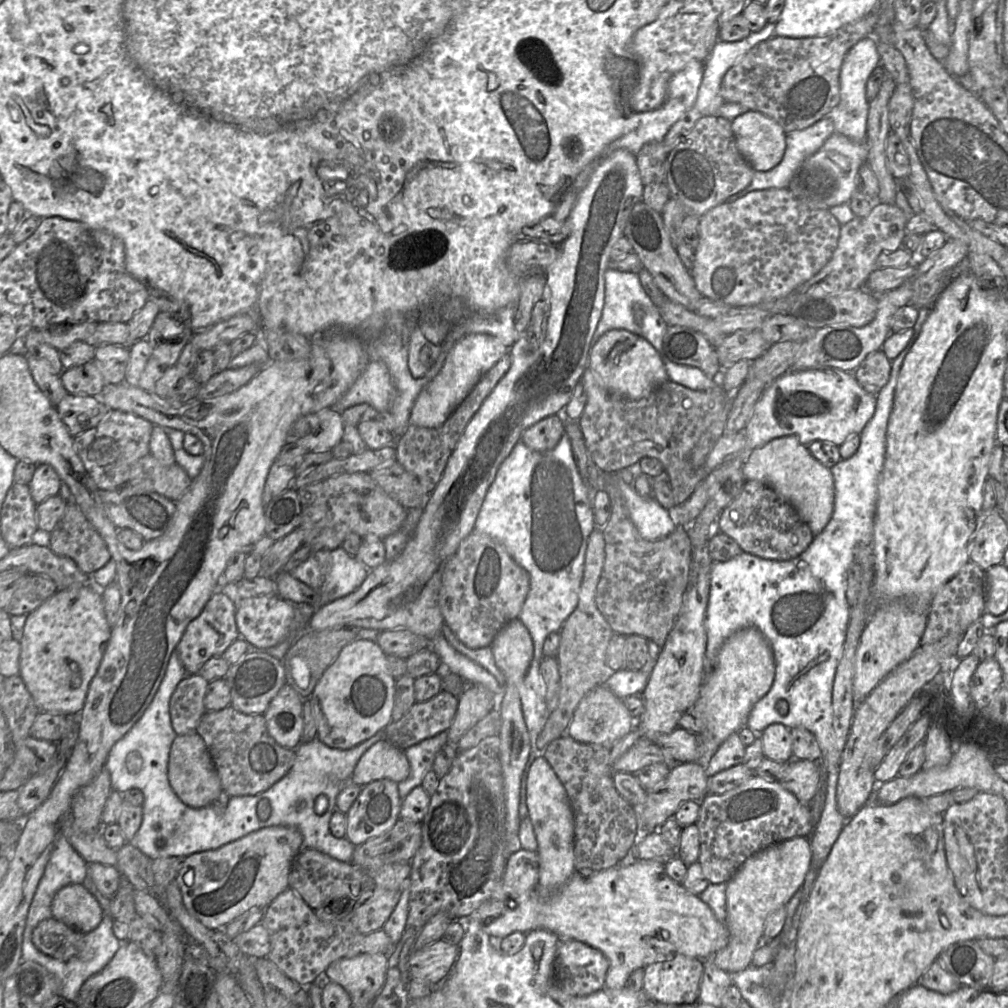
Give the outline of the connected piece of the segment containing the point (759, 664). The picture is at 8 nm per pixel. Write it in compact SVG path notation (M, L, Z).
M743 628L731 635L719 650L714 665L704 679L694 706L705 722L704 753L696 761L706 767L719 746L732 733L746 726L753 705L771 688L775 677L772 649L759 630Z

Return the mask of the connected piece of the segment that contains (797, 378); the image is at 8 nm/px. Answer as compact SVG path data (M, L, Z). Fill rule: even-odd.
M837 368L789 370L768 384L756 402L753 414L745 427L745 452L743 450L743 454L734 459L742 459L745 464L753 450L773 439L784 436L796 436L804 445L808 445L812 441L824 440L840 446L852 435L862 432L875 412L876 396L864 390L852 372Z

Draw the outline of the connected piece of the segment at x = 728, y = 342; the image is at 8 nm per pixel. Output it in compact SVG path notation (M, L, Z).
M739 330L727 335L715 350L721 367L729 367L740 360L755 360L770 346L759 330Z

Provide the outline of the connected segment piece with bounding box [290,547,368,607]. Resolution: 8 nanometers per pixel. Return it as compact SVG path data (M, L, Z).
M340 547L334 550L313 551L308 559L290 574L317 592L319 607L322 607L354 592L366 579L368 568Z

